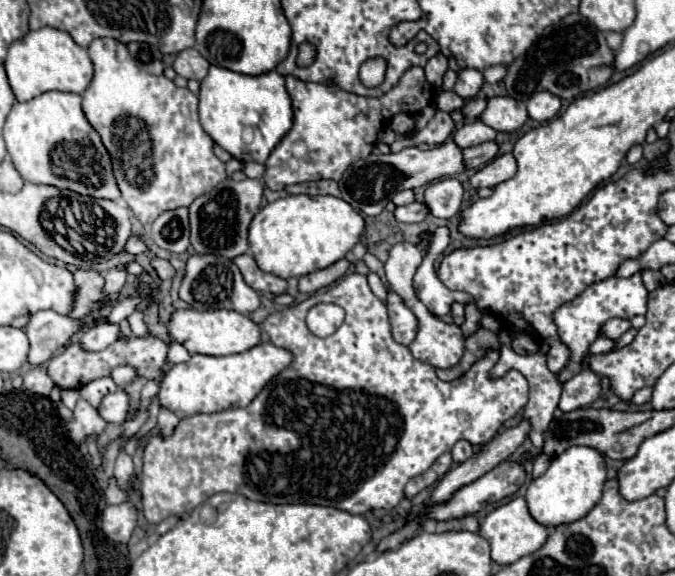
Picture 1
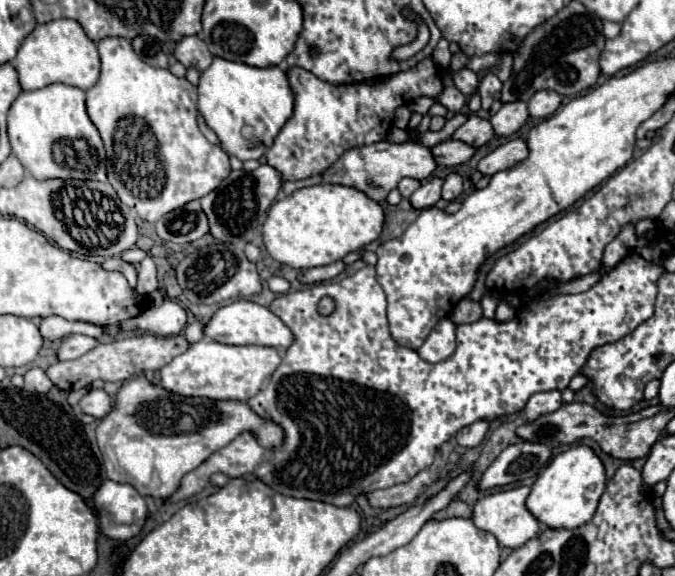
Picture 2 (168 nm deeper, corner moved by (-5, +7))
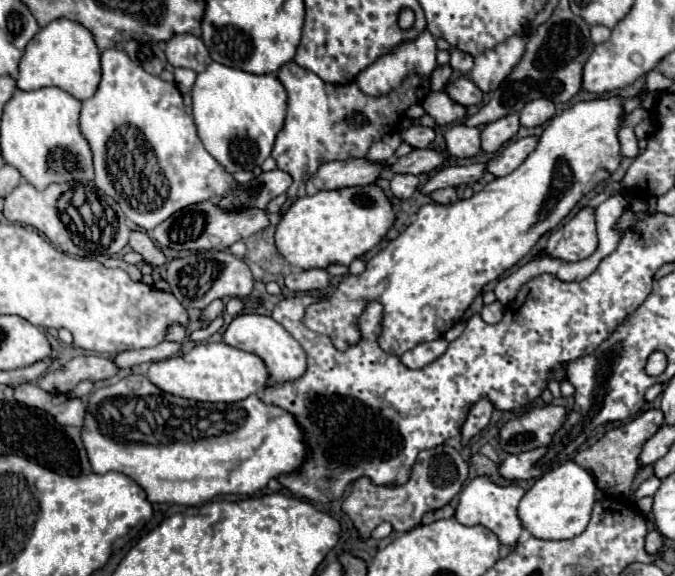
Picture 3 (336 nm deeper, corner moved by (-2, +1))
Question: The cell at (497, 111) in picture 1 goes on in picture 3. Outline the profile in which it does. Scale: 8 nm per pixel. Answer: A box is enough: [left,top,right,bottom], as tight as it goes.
[482,113,520,153]

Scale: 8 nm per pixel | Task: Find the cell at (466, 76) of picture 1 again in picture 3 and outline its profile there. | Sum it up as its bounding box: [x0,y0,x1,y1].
[446,77,482,107]

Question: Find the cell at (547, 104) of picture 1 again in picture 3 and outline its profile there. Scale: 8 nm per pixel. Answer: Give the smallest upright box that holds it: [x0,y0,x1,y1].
[520,101,556,127]

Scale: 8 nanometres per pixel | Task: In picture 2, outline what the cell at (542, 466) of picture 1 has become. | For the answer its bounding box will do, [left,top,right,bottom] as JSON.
[471,485,539,549]

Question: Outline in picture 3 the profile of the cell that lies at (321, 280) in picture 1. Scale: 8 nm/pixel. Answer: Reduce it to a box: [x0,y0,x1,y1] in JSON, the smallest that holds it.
[286,269,330,293]

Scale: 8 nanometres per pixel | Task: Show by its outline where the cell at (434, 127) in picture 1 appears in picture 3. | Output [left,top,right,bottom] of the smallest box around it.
[402,125,434,149]

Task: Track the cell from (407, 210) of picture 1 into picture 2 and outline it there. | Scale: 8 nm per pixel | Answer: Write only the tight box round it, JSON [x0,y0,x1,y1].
[409,177,443,209]

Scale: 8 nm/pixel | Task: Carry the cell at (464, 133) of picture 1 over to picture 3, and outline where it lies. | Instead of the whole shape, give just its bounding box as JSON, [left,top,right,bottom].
[446,125,480,157]

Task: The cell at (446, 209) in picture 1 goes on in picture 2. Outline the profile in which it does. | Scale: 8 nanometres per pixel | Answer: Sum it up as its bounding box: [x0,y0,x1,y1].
[441,173,463,201]

